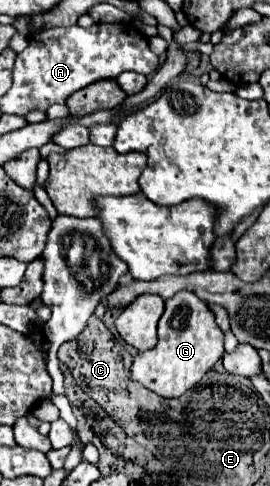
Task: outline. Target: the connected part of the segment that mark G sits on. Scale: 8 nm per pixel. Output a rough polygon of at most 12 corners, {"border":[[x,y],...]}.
{"border":[[194,292],[166,300],[130,380],[162,398],[194,388],[224,334]]}

